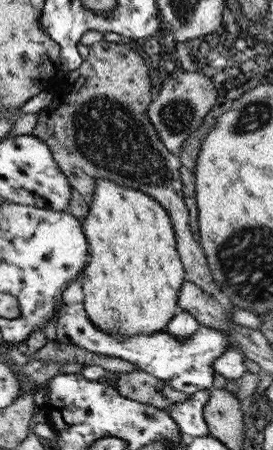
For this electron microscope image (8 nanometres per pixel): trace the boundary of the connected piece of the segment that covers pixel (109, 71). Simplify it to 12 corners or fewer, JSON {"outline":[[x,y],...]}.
{"outline":[[102,39],[31,133],[70,188],[105,179],[171,218],[184,278],[221,296],[146,115],[143,58]]}

